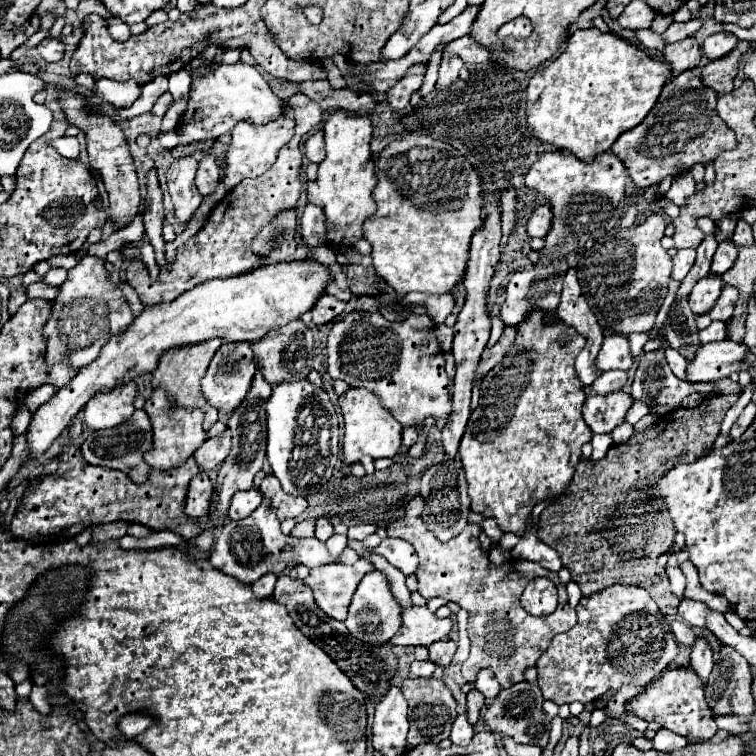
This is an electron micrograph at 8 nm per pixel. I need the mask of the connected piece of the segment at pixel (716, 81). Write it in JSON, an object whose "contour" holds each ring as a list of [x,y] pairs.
{"contour":[[[739,41],[737,47],[729,55],[715,59],[715,61],[709,61],[701,71],[703,85],[713,89],[719,95],[731,93],[733,91],[733,79],[739,71],[739,63],[745,59],[747,51],[749,51],[749,43]]]}

